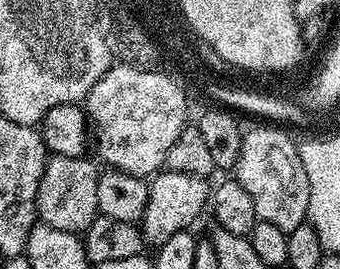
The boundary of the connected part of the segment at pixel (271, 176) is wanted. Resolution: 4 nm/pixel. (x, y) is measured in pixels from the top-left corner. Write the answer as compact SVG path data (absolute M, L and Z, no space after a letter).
M276 123L258 124L262 125L244 129L242 151L238 155L234 177L250 194L257 218L274 223L274 227L282 227L282 231L288 234L294 231L294 227L307 222L310 179L306 179L306 167L302 167L297 142L292 142L291 135L284 130L286 128Z

